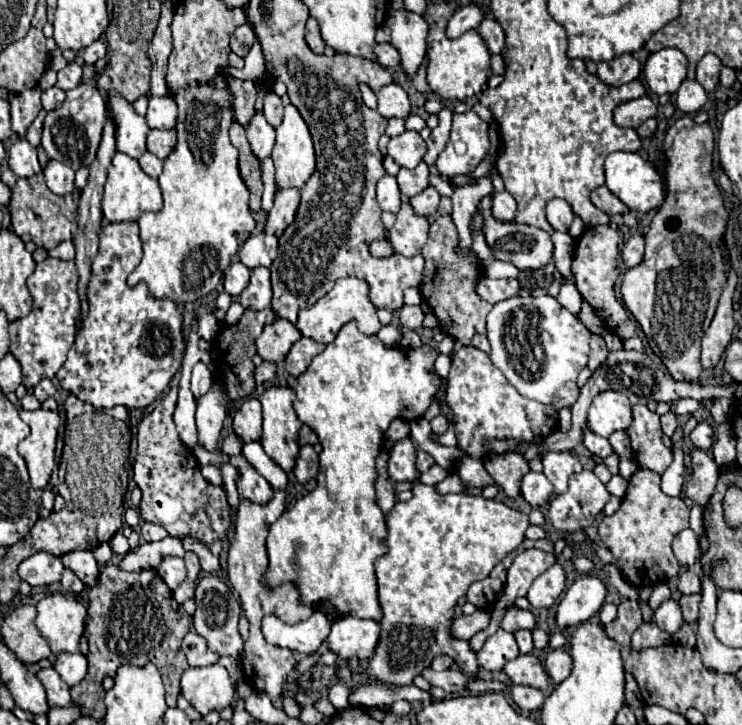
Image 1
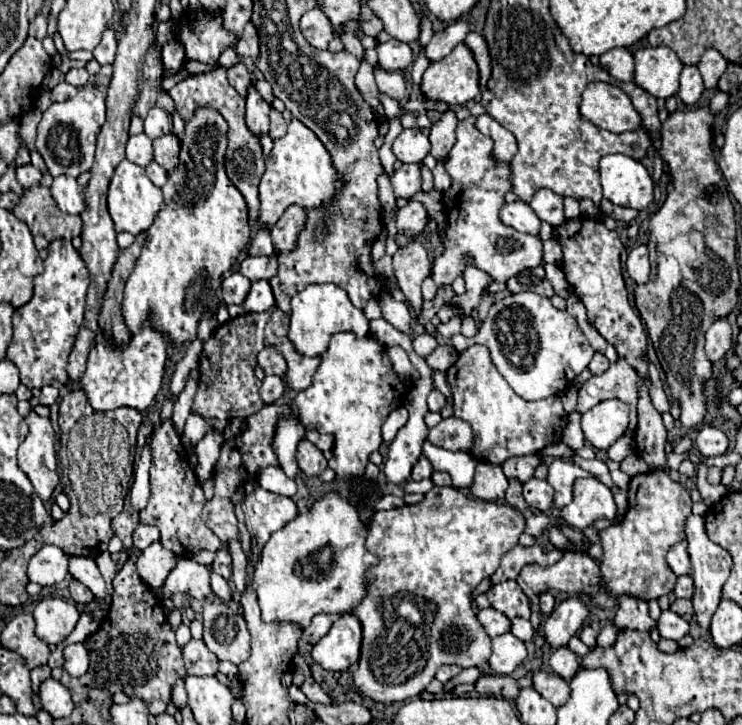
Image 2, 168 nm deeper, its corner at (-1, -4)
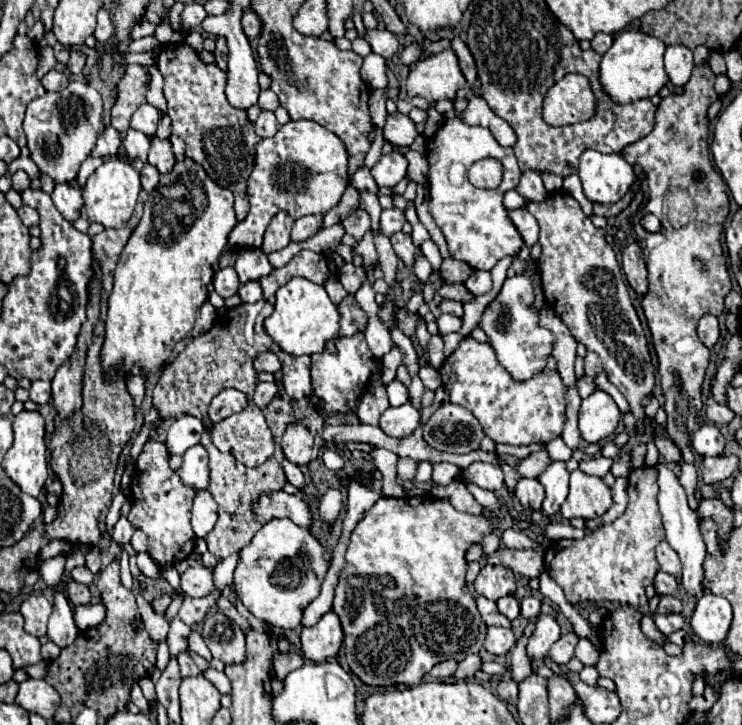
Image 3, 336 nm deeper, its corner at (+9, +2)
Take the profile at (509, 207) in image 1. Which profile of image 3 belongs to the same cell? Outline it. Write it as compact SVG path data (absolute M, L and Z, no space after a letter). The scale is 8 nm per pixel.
M525 207L507 211L507 217L511 219L511 223L513 223L513 225L517 227L517 231L521 233L525 245L527 245L527 247L533 247L533 245L537 243L537 239L539 239L539 225L537 225L535 217L533 217Z

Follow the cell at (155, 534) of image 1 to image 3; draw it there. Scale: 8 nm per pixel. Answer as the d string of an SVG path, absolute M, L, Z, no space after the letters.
M121 517L121 519L115 523L113 539L115 539L119 545L129 545L133 533L135 533L135 525L133 525L127 517Z

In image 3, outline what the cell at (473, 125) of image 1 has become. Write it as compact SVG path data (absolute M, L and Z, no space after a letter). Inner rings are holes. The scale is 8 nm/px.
M459 115L447 119L443 127L427 141L427 161L429 161L429 213L443 231L447 247L453 259L465 261L473 269L491 271L501 259L517 257L521 247L521 235L515 225L507 219L507 209L503 205L503 195L509 189L517 187L521 177L517 159L511 147L501 147L489 129L467 125ZM493 157L503 165L503 181L497 189L477 189L467 181L465 169L475 161ZM459 169L463 177L451 177L451 171Z

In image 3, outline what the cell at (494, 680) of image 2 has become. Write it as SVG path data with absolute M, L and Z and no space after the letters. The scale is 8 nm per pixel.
M509 673L499 679L499 683L497 683L497 695L501 699L505 699L507 703L515 705L515 701L517 701L517 683L511 679Z

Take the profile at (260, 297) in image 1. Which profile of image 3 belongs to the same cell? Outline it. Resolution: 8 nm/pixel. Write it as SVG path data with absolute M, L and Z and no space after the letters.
M249 281L249 283L241 285L239 287L239 297L241 297L243 303L255 303L255 301L259 301L263 297L261 285L257 281Z

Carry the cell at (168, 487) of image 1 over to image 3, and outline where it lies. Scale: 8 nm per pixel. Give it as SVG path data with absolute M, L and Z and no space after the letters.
M149 439L135 463L135 475L131 479L131 511L127 519L147 533L149 547L147 553L159 565L177 563L187 559L195 549L195 533L191 527L191 505L195 491L189 489L177 471L169 467L169 451L165 443Z

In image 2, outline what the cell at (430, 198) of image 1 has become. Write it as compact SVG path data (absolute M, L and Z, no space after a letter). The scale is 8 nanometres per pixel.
M409 201L403 209L399 209L397 213L397 231L399 233L411 233L411 235L417 235L423 231L427 223L427 211L421 203L417 201Z

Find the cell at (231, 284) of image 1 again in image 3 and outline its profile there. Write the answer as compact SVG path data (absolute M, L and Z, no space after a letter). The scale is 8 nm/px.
M225 267L225 269L221 269L217 275L215 275L215 291L223 297L223 299L227 299L227 297L231 297L231 295L235 295L237 293L237 289L239 289L239 281L237 281L237 273L235 273L235 269L233 267Z

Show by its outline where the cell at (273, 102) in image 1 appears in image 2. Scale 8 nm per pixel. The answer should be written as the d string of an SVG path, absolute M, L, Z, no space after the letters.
M271 109L271 125L269 125L269 137L275 141L279 137L283 137L287 133L287 123L283 119L283 115L275 109Z

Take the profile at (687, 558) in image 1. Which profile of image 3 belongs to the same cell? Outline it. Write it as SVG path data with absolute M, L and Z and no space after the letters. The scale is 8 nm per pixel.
M661 541L657 545L657 561L661 565L661 571L671 573L677 579L681 577L681 561L679 561L679 555L669 547L667 541Z

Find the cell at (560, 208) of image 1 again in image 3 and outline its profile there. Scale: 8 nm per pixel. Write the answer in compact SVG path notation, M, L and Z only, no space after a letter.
M525 171L521 175L521 181L517 185L517 191L521 197L525 197L529 203L541 203L545 201L545 197L549 197L549 191L545 189L541 175L537 171Z

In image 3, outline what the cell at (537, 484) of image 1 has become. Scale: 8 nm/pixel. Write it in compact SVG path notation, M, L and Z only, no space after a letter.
M521 477L515 487L515 495L519 497L523 507L529 507L531 511L539 511L543 497L545 497L545 491L541 489L541 483L537 479Z

